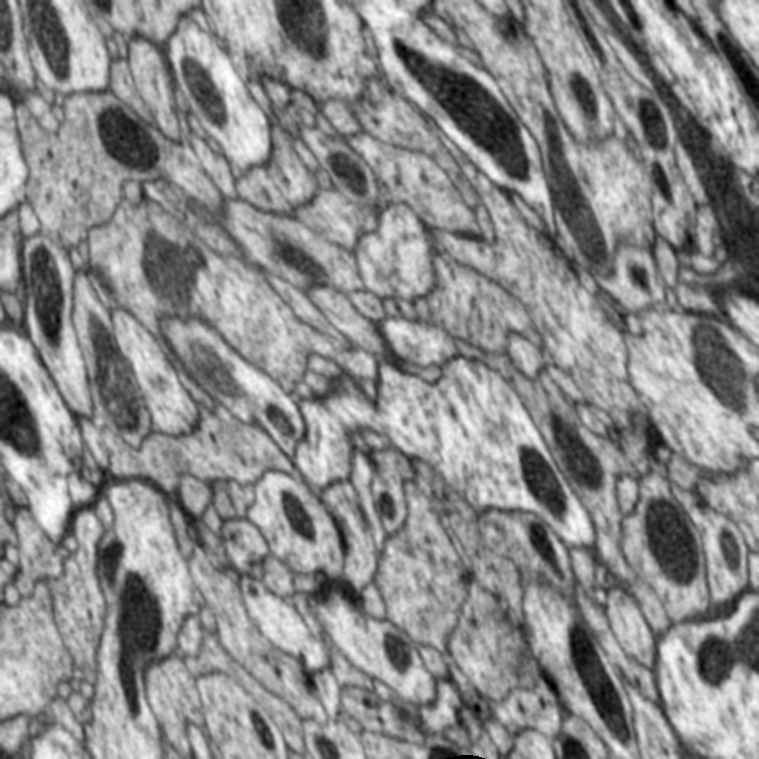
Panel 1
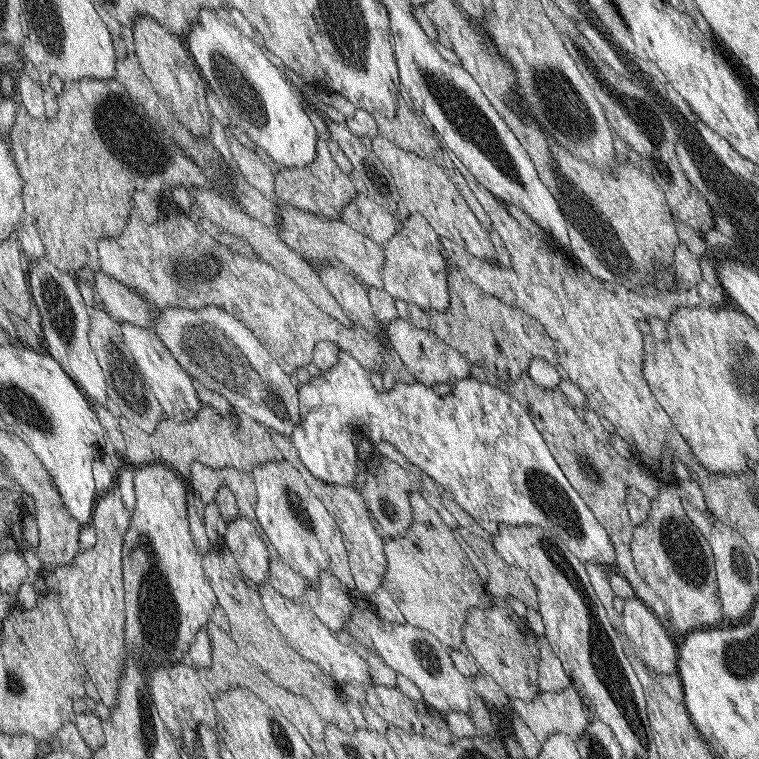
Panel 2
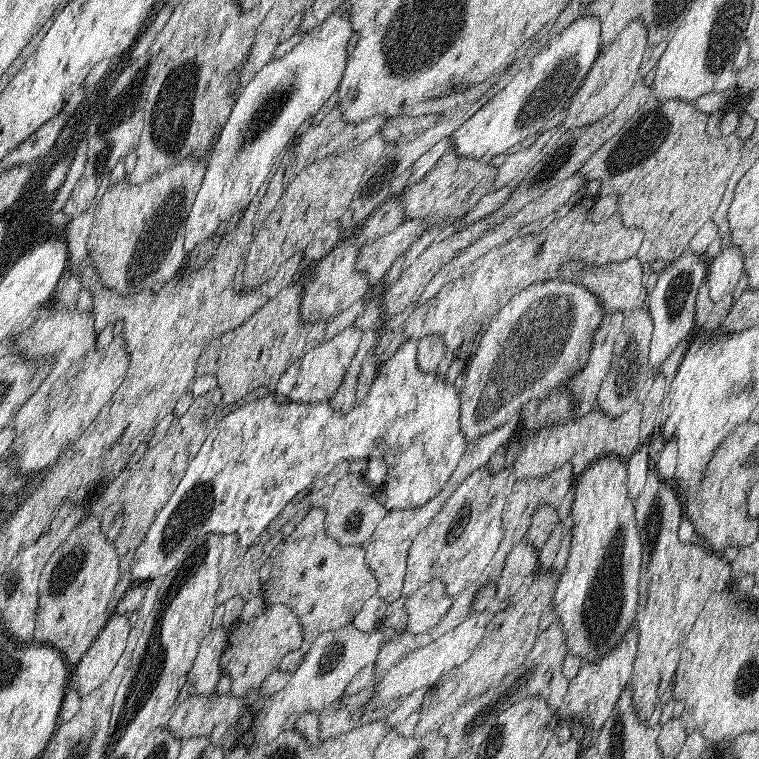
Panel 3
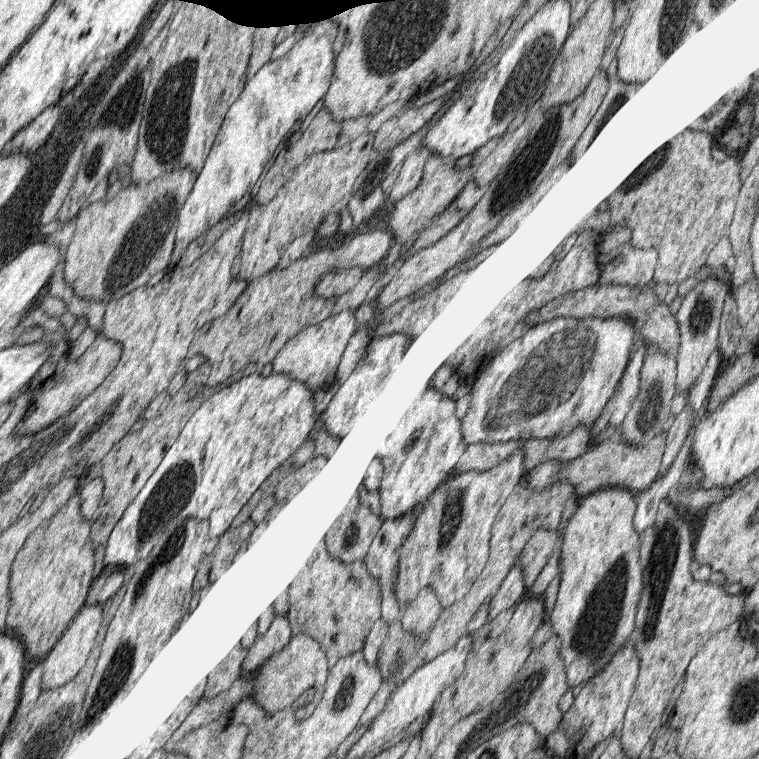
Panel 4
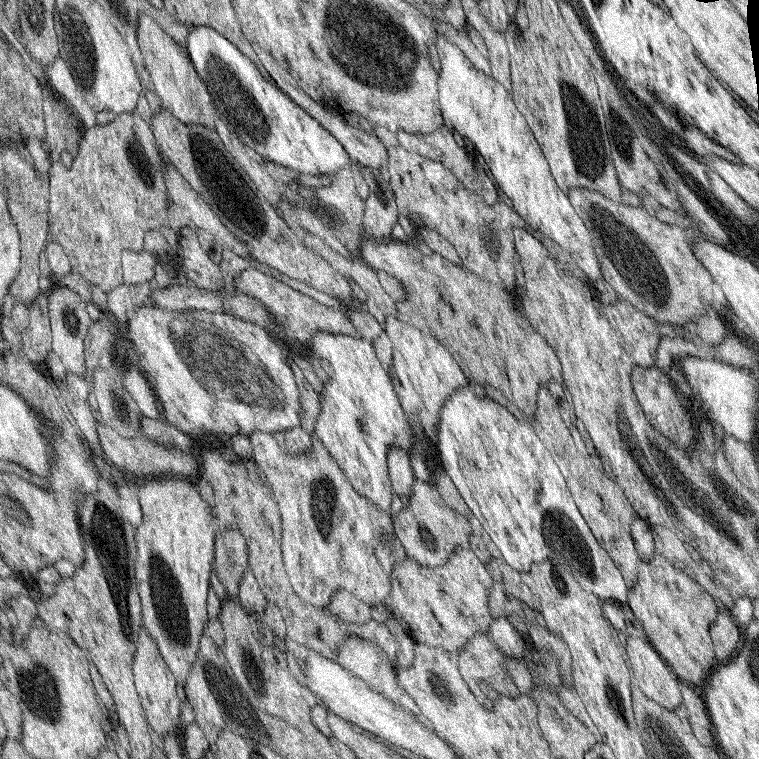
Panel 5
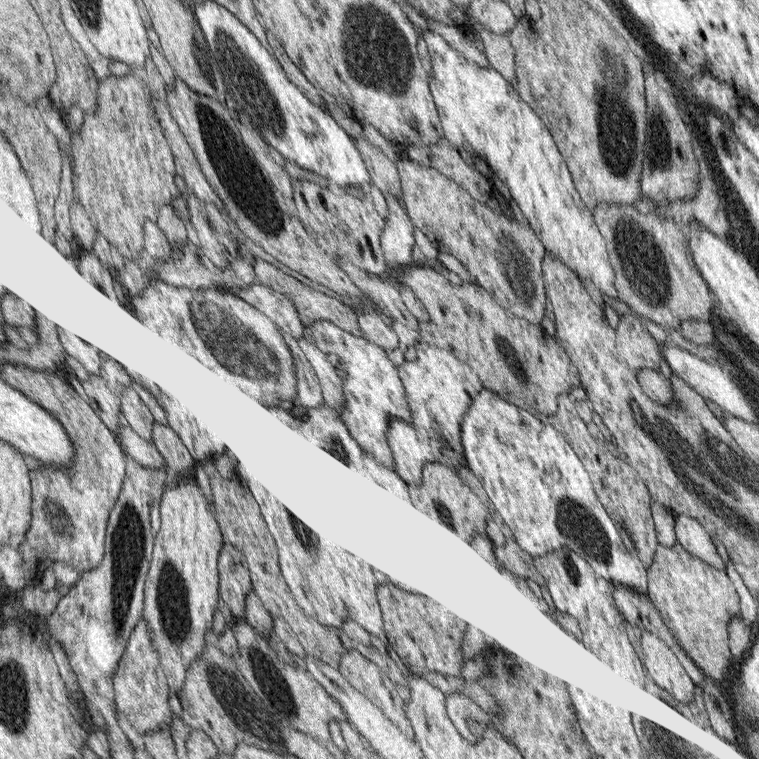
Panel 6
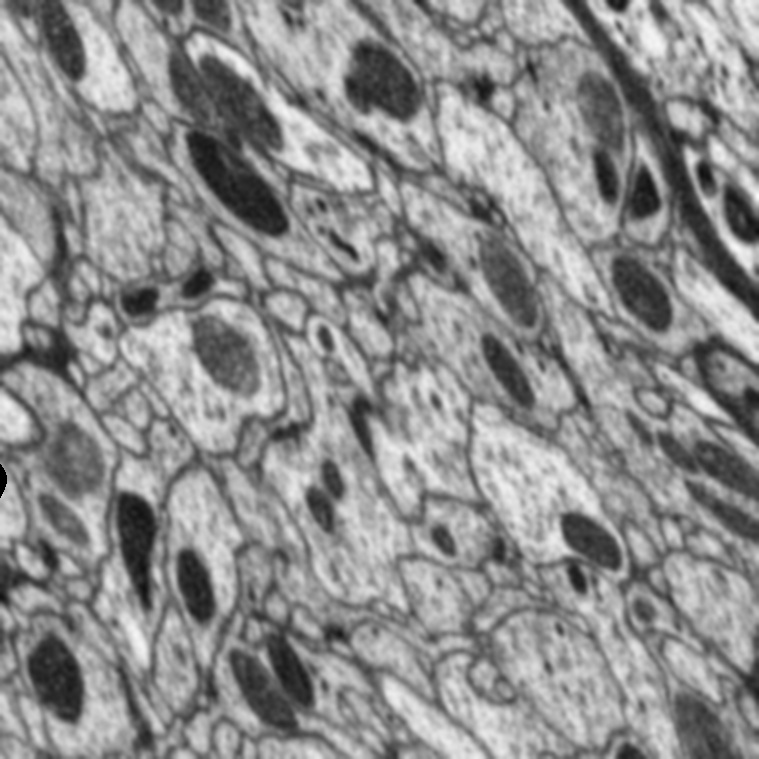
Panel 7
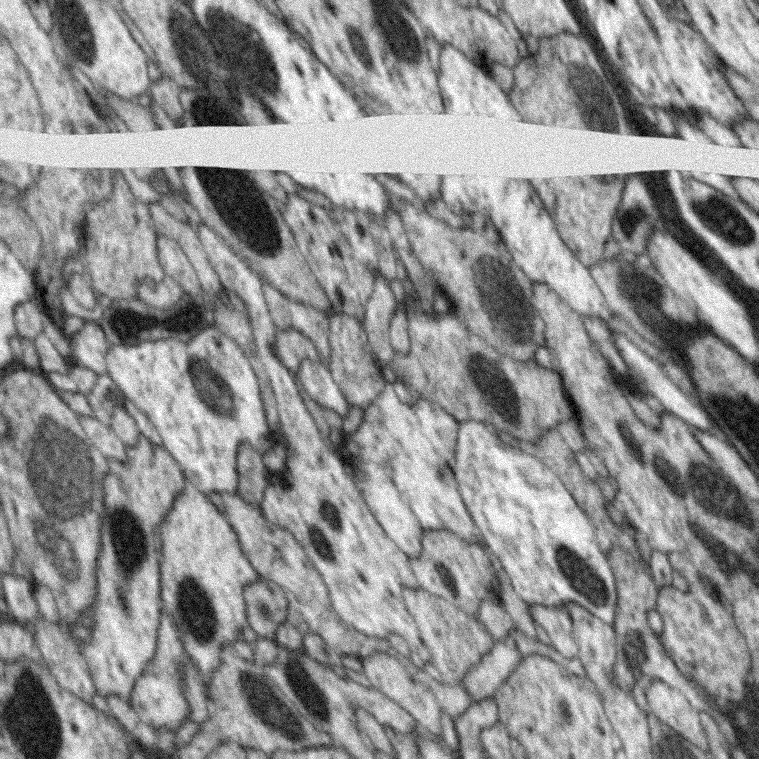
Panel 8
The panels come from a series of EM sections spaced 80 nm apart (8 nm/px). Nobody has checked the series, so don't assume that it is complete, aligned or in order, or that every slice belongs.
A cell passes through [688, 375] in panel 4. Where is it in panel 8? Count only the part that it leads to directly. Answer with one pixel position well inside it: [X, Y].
[88, 348]

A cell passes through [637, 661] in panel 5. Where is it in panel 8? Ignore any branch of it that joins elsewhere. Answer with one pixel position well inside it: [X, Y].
[671, 707]

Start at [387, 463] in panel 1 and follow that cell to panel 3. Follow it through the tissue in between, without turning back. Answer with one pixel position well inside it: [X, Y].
[349, 507]

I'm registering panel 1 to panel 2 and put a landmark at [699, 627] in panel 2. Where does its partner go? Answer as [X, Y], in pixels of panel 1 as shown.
[686, 626]

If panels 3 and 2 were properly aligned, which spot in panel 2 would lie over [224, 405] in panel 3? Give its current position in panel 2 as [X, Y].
[524, 397]

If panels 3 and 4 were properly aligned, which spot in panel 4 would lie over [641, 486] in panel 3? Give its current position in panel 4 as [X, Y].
[660, 520]

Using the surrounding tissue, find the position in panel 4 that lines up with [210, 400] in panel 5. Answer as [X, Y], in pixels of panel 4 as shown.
[560, 414]

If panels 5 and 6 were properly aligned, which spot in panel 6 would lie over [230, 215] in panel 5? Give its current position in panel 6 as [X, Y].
[236, 197]

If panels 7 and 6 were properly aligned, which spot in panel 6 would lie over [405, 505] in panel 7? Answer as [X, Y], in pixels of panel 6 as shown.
[414, 481]

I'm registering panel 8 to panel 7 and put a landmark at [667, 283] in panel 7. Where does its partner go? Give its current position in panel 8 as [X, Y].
[659, 273]

